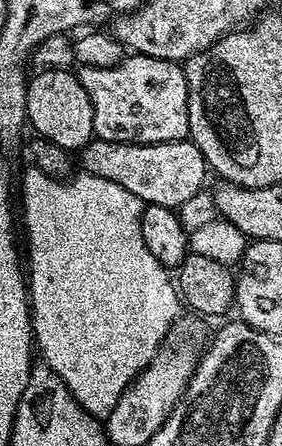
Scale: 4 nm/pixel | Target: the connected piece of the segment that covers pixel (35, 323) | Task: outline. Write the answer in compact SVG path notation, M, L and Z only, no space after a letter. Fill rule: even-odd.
M35 164L29 165L29 170L25 172L24 179L20 182L20 194L24 197L24 226L28 229L28 258L26 254L26 262L32 265L32 274L30 270L30 313L32 315L32 332L34 335L35 345L38 347L44 356L43 361L51 368L51 370L62 379L66 384L68 390L73 396L78 400L81 407L84 410L90 411L91 414L97 416L107 415L109 410L114 408L114 404L122 396L124 389L129 386L129 384L136 379L137 374L141 370L148 367L149 364L156 361L156 355L160 353L162 347L165 345L166 339L169 337L168 329L176 322L176 317L179 316L180 310L182 311L182 299L178 293L177 287L168 279L169 271L165 266L158 260L154 260L154 255L151 254L150 248L146 248L146 240L143 239L142 235L142 212L145 208L145 203L138 196L134 196L134 192L126 192L126 188L122 185L116 184L110 180L104 180L101 177L96 177L93 174L79 173L73 182L59 182L56 178L51 178L49 171L47 169L41 168Z

